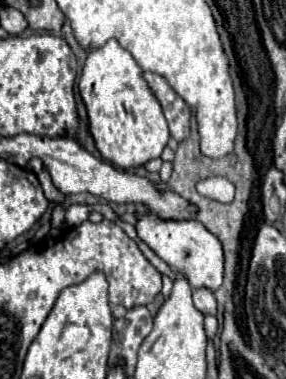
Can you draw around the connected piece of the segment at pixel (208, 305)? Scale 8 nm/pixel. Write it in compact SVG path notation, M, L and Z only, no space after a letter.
M205 287L193 289L193 303L203 315L217 315L217 301L215 301L213 291Z

